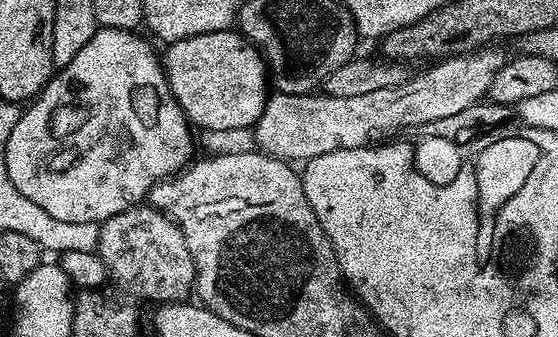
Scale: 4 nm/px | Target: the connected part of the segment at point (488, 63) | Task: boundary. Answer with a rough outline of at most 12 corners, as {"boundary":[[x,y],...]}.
{"boundary":[[509,60],[436,61],[365,96],[272,93],[253,127],[272,158],[325,152],[457,116]]}

